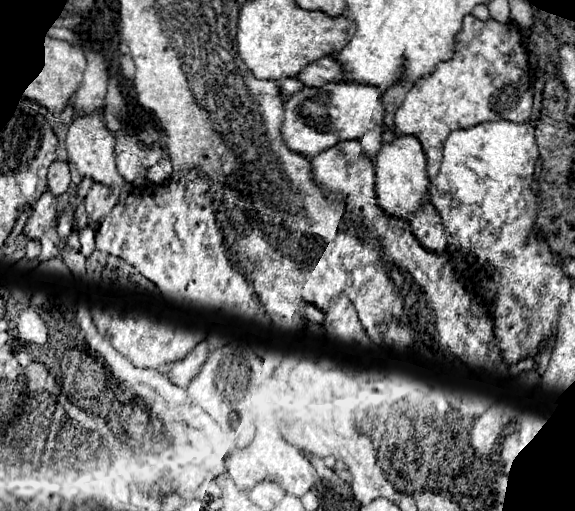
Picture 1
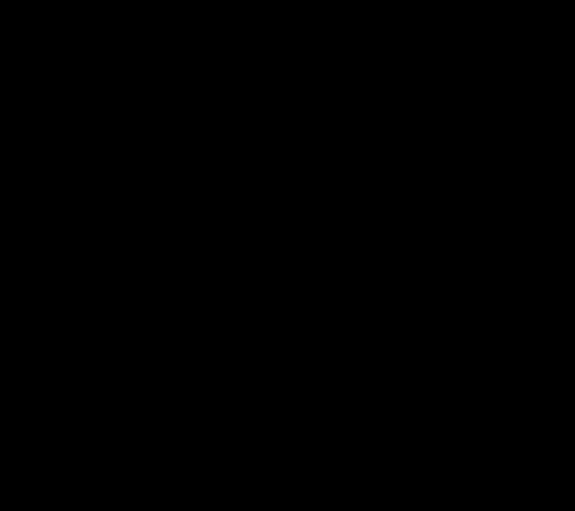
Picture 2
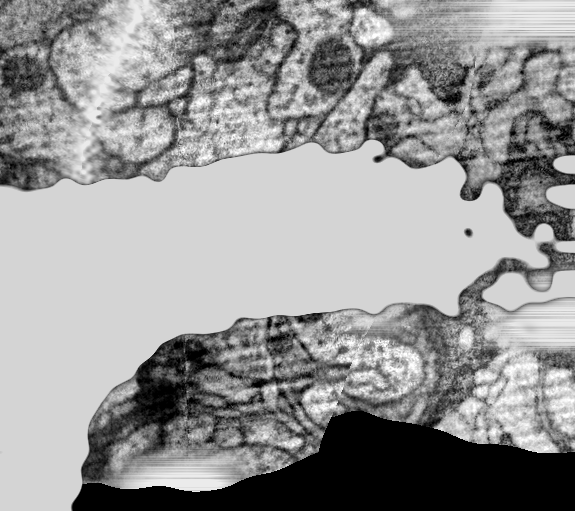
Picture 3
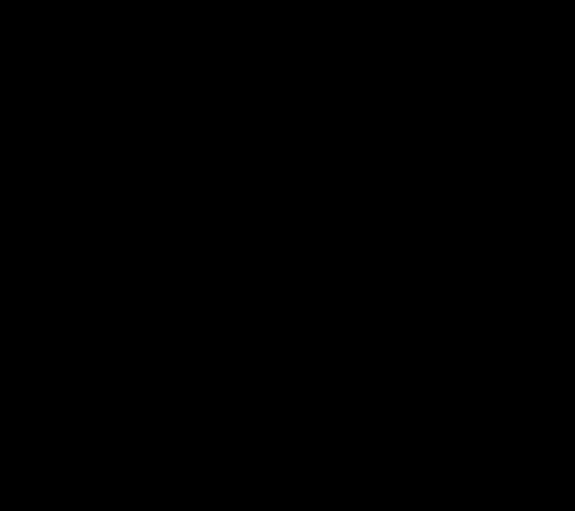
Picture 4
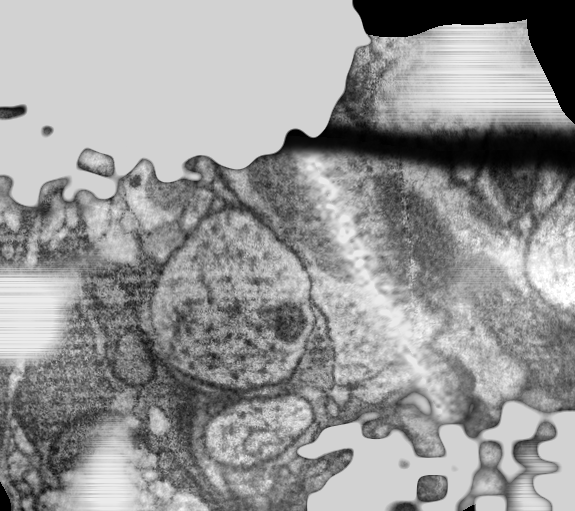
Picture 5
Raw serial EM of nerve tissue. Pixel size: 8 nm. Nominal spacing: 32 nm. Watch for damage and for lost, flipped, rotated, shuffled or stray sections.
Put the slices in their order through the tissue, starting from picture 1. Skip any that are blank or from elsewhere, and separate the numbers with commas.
1, 5, 3

